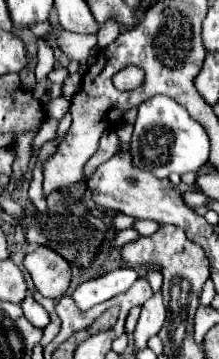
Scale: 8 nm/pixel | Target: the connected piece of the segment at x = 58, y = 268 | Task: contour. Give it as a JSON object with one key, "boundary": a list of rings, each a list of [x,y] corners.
{"boundary":[[[40,246],[26,254],[24,268],[30,272],[36,290],[46,298],[62,298],[70,286],[70,266],[46,246]]]}

